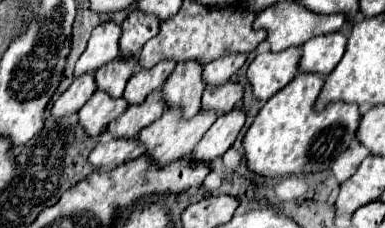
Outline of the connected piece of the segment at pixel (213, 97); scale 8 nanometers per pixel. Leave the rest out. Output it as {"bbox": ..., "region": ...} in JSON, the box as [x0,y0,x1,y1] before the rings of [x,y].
{"bbox":[202,81,244,115],"region":[[[226,81],[220,87],[208,85],[204,89],[204,97],[202,97],[202,109],[212,109],[218,115],[230,111],[244,95],[244,87],[236,81]]]}

